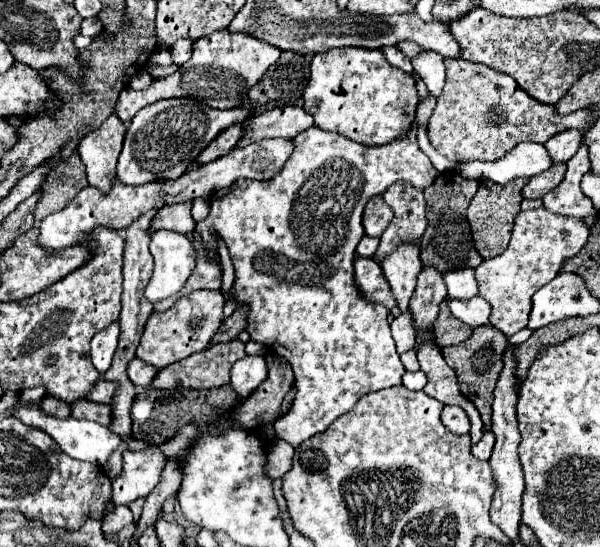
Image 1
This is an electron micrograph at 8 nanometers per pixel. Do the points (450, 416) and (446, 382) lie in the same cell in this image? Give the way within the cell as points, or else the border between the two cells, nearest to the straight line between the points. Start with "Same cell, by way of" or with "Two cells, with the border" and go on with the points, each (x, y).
Two cells, with the border (445, 405), (459, 406), (460, 408), (462, 408), (462, 410), (464, 410), (464, 412), (466, 412), (471, 424), (469, 435)

